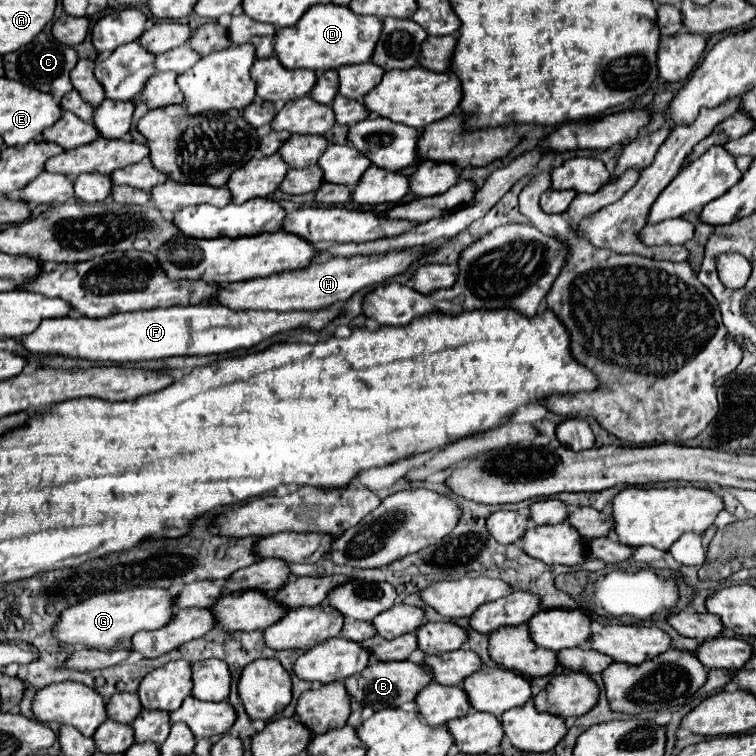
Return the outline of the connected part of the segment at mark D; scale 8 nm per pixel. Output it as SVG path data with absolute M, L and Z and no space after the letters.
M335 3L315 5L299 19L297 27L277 29L275 51L279 61L287 69L313 69L313 71L339 69L343 65L369 61L377 47L381 29L383 23L379 19L365 15L357 17L349 7L341 7Z

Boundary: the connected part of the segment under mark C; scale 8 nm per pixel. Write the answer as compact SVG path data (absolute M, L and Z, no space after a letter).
M35 39L31 43L27 43L25 47L3 55L3 63L5 63L5 77L13 79L13 81L21 81L33 89L39 89L43 93L53 95L57 101L63 99L63 95L67 95L67 91L73 91L71 87L71 79L69 73L77 63L77 51L69 45L63 45L55 39Z

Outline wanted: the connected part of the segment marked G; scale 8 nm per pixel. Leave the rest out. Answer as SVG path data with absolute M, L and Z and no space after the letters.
M135 587L121 593L99 593L69 609L65 609L55 625L55 635L63 643L87 645L91 649L115 649L119 643L131 639L137 631L165 627L175 615L175 593L169 589Z

